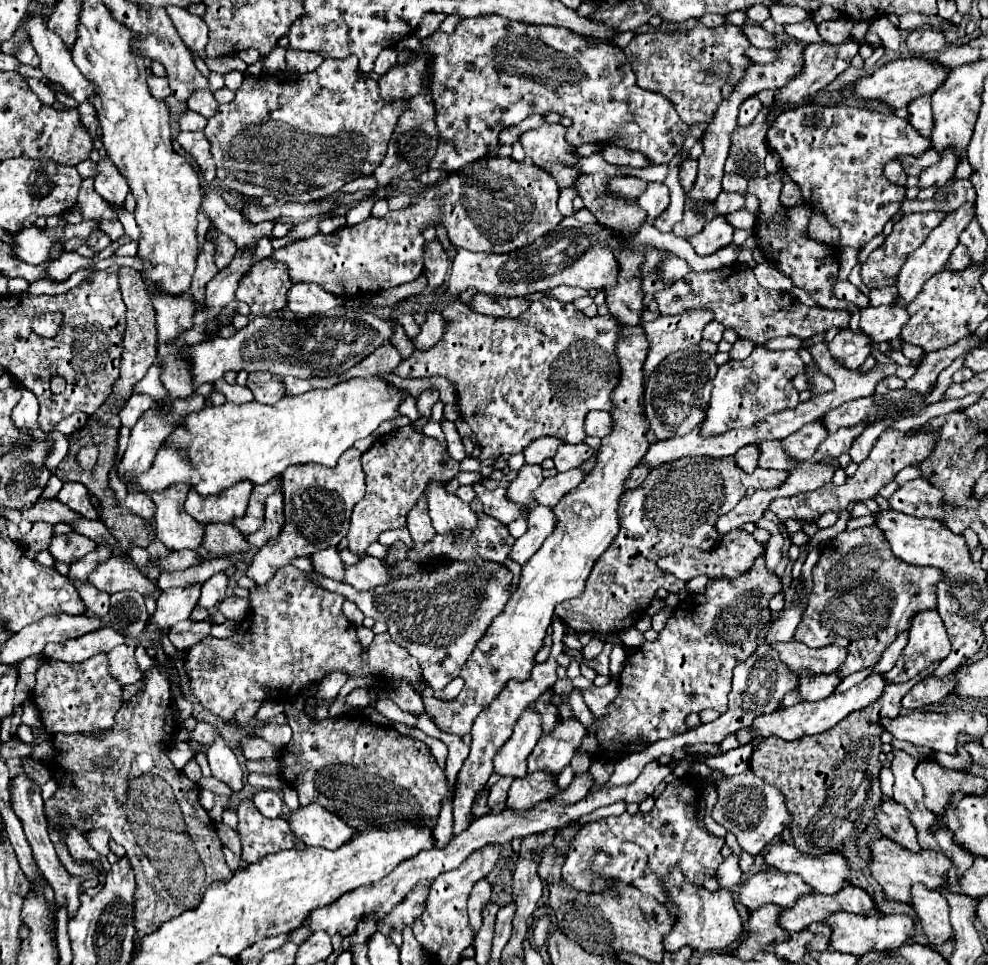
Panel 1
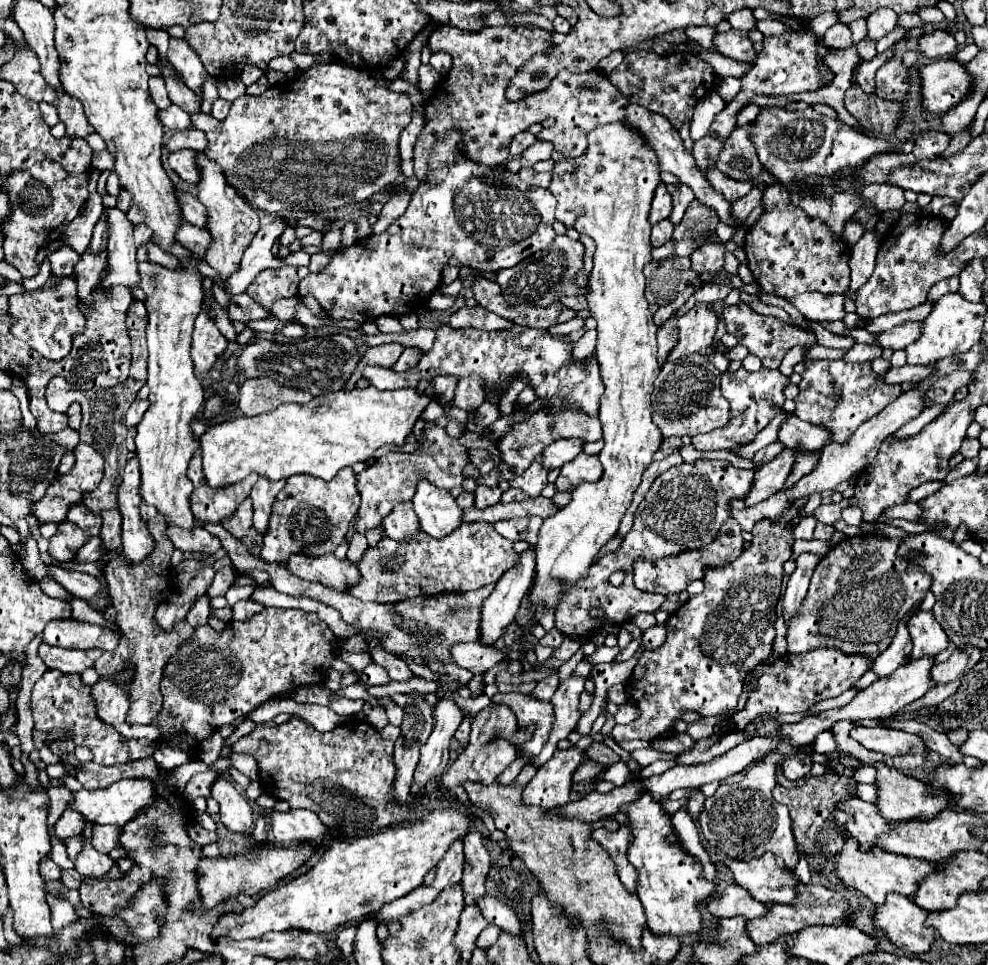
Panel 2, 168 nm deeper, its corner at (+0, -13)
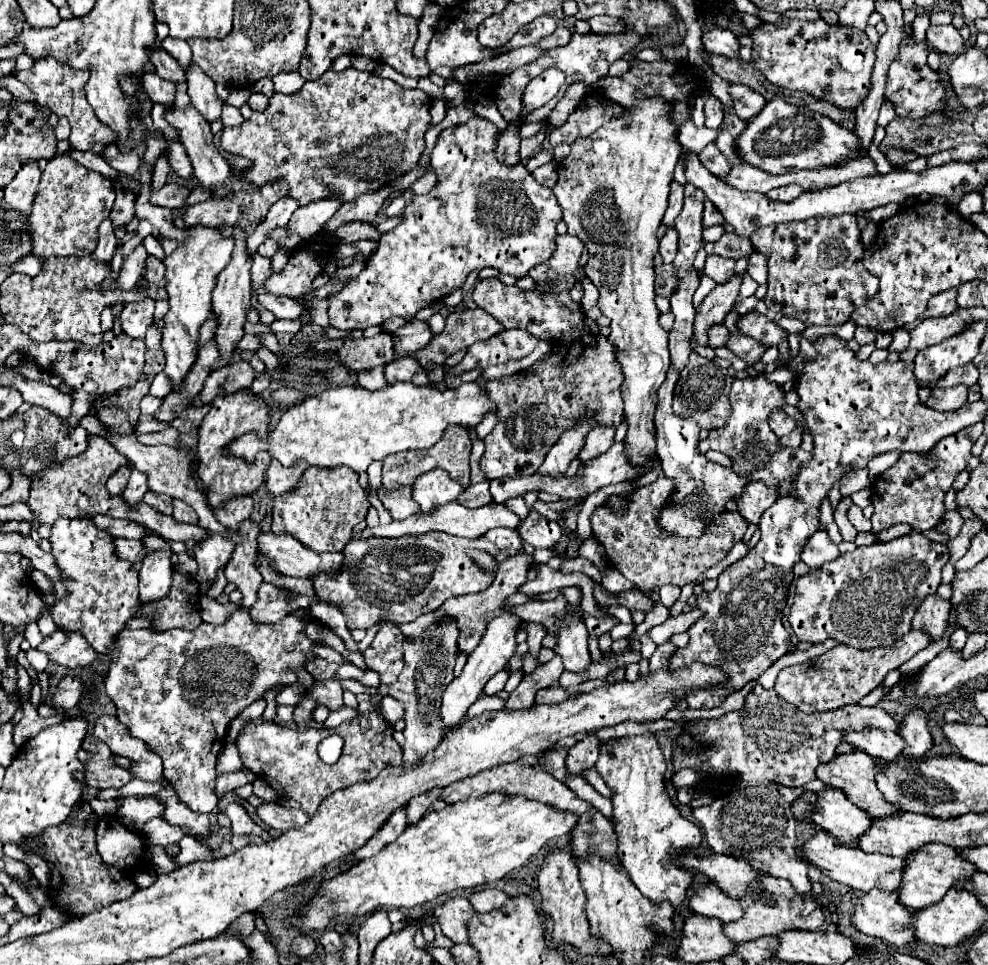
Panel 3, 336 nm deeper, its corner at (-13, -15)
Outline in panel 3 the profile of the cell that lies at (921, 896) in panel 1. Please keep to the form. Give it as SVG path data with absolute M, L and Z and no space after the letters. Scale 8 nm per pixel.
M867 892L867 896L859 896L855 904L853 926L867 936L901 948L917 942L911 916L913 910L899 902L897 892Z

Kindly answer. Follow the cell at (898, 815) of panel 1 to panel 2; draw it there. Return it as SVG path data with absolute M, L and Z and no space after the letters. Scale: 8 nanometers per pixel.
M848 798L846 802L842 802L842 806L838 806L838 810L848 814L844 826L848 836L858 840L860 850L870 850L874 846L876 836L890 830L888 822L878 814L878 808L870 802Z

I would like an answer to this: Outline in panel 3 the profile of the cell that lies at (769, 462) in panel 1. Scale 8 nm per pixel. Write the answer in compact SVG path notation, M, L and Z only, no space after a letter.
M765 374L749 376L749 378L735 378L731 386L731 420L721 430L709 432L709 442L711 450L723 452L733 460L735 472L741 476L747 476L749 480L759 478L767 486L781 484L781 494L787 494L791 490L793 476L797 472L797 464L803 464L805 452L801 450L791 450L791 448L781 448L779 438L775 432L769 428L769 416L775 410L783 410L785 406L785 390L781 384L771 382L765 378Z

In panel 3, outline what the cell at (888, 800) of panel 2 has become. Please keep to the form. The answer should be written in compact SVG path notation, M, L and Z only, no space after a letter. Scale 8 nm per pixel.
M861 750L857 752L851 752L851 754L843 754L843 756L835 756L835 760L823 764L823 768L819 768L817 772L817 778L847 792L847 796L851 796L855 800L855 804L859 804L859 808L863 808L865 812L871 812L871 816L875 818L887 818L887 816L893 816L893 814L899 814L901 808L897 804L891 804L885 800L885 796L881 794L881 790L877 788L877 782L875 782L875 776L885 770L887 762L881 760L881 758L875 758L875 756L869 756Z

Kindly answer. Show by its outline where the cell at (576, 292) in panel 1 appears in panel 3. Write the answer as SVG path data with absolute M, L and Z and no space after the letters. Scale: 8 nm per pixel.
M497 278L479 280L473 290L473 300L505 328L523 328L541 340L554 342L547 360L535 362L527 370L527 378L511 376L493 382L489 380L485 386L487 396L499 410L499 424L485 438L485 454L481 456L481 470L487 480L535 474L559 436L585 418L593 418L595 426L607 424L617 428L621 424L621 376L619 368L615 368L611 342L583 328L585 314L581 304L573 302L569 294L539 296L533 290L523 292L517 286L505 286Z

